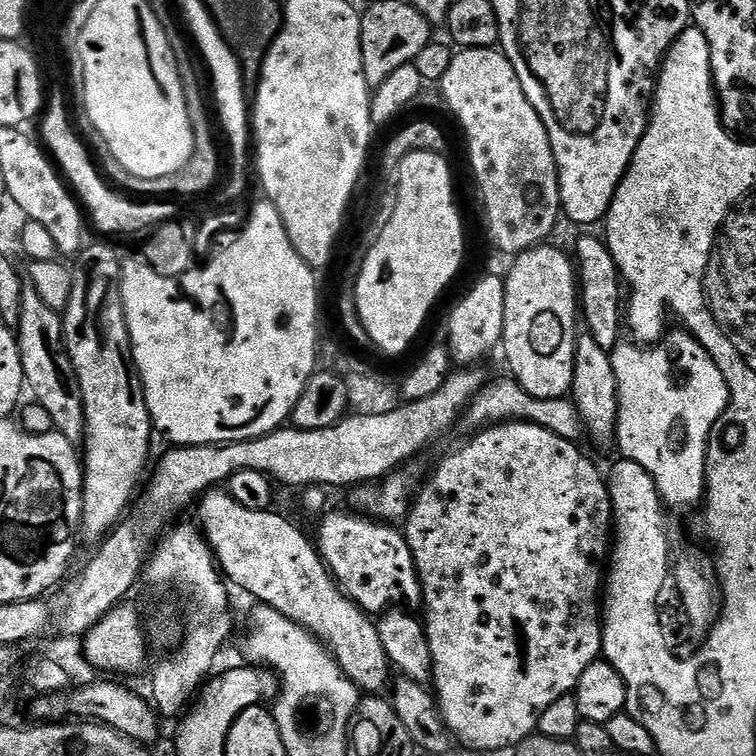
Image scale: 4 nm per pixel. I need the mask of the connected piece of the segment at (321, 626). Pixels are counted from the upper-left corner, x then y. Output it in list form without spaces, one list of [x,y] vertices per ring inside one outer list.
[[[209,490],[199,501],[202,535],[212,548],[212,555],[223,575],[233,585],[237,584],[244,592],[253,596],[253,601],[269,604],[278,614],[290,618],[295,624],[300,624],[307,632],[311,632],[329,652],[332,659],[340,665],[345,676],[364,694],[380,694],[389,687],[390,665],[386,650],[382,650],[382,638],[378,638],[373,617],[363,612],[353,600],[348,599],[340,591],[339,584],[332,579],[331,572],[320,559],[315,543],[304,537],[300,528],[295,528],[284,516],[279,516],[275,510],[259,512],[248,510],[240,505],[232,495],[224,490]]]

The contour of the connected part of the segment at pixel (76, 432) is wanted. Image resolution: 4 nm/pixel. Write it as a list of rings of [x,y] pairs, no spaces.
[[[31,278],[21,282],[21,317],[16,333],[16,345],[20,348],[24,383],[32,391],[31,399],[50,414],[55,431],[74,445],[84,443],[86,434],[86,410],[82,402],[82,386],[78,386],[78,374],[64,345],[64,318],[46,302],[34,286]]]

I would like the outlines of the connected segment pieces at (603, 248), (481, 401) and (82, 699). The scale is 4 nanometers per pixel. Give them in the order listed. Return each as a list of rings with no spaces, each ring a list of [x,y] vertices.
[[[599,235],[584,236],[576,244],[574,264],[578,269],[578,306],[582,311],[582,324],[587,335],[602,346],[602,350],[611,353],[617,344],[621,343],[622,332],[622,277],[614,258],[610,254],[607,243]]]
[[[505,378],[485,383],[479,394],[473,398],[468,405],[466,421],[472,430],[483,430],[493,424],[506,424],[514,420],[524,420],[528,424],[537,424],[550,434],[558,434],[558,438],[576,442],[585,435],[584,424],[580,420],[580,415],[575,404],[568,398],[534,398],[517,380]]]
[[[88,684],[85,688],[76,686],[69,692],[40,694],[35,699],[37,700],[32,704],[31,719],[36,722],[64,722],[69,717],[95,720],[114,730],[125,732],[130,739],[137,740],[145,746],[152,746],[160,736],[161,721],[155,707],[145,697],[144,701],[138,693],[131,692],[120,684]]]

